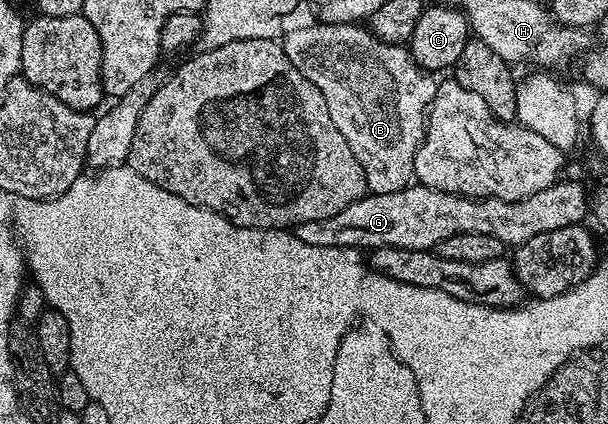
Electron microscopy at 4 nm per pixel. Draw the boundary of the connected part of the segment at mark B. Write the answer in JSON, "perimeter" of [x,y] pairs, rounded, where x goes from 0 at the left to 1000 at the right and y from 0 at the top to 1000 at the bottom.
{"perimeter":[[[518,54],[510,68],[488,68],[469,83],[464,108],[470,134],[526,212],[549,285],[549,304],[569,323],[576,361],[589,370],[610,458],[648,455],[679,429],[681,370],[697,330],[704,264],[717,226],[719,189],[678,142],[678,123],[656,101],[623,92],[604,61],[584,54]]]}

